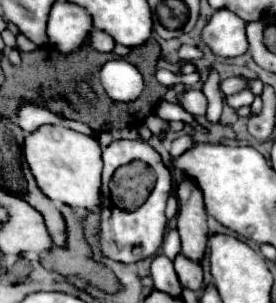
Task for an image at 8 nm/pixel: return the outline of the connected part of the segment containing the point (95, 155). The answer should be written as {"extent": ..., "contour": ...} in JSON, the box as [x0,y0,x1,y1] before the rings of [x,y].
{"extent":[25,124,101,212],"contour":[[[61,124],[41,126],[37,132],[25,136],[25,158],[39,182],[39,188],[57,204],[71,208],[85,208],[87,212],[101,210],[101,146],[93,136],[85,136]]]}

